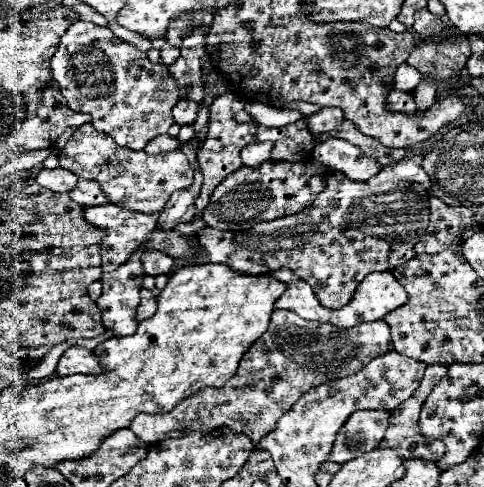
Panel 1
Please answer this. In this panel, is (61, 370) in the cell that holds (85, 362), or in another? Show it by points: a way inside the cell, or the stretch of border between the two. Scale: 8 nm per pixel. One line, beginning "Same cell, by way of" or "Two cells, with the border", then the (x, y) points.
Same cell, by way of (62, 364)

